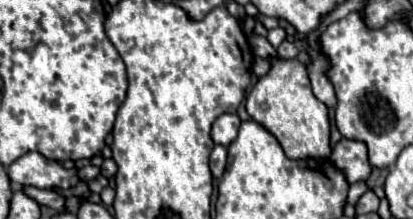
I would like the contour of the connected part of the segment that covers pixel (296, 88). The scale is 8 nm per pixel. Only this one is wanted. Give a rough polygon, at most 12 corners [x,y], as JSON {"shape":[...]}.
{"shape":[[242,27],[271,68],[247,96],[249,116],[283,152],[329,158],[327,106],[307,66],[283,60],[266,37]]}

